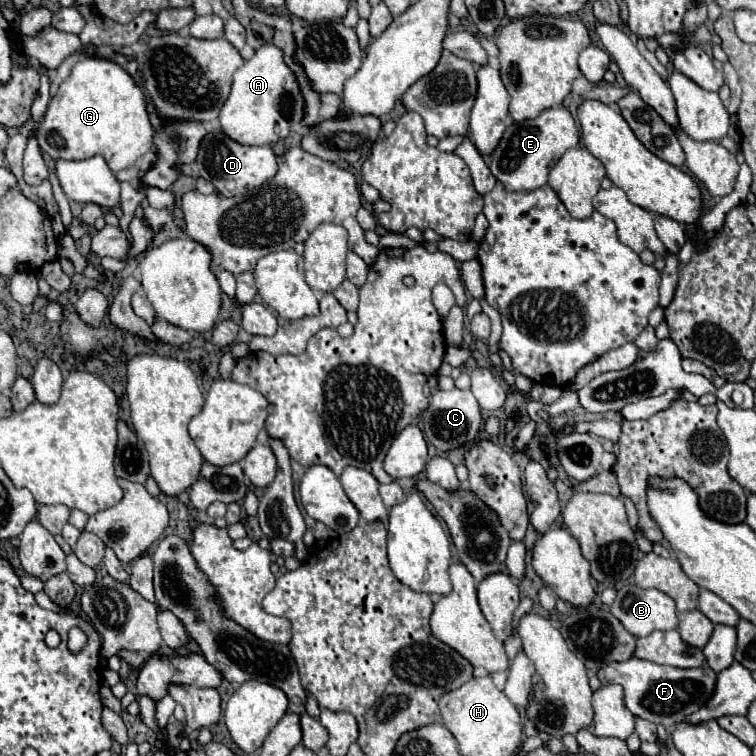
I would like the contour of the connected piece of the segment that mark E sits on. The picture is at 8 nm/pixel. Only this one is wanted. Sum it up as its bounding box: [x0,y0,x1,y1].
[490,106,580,192]

